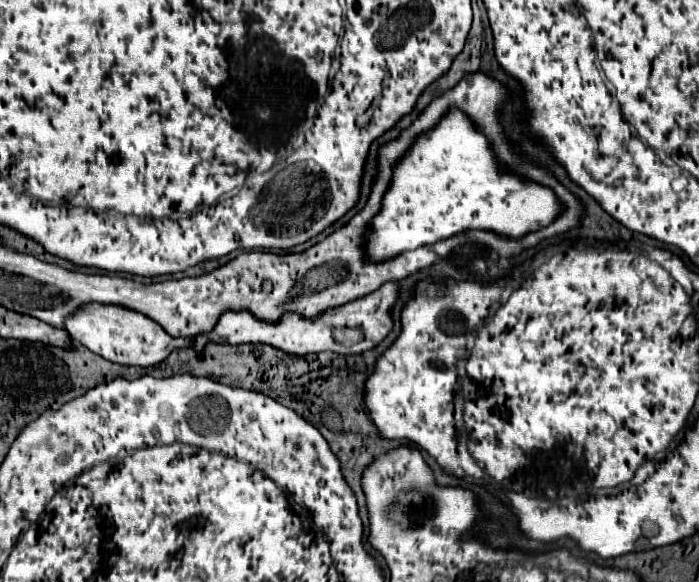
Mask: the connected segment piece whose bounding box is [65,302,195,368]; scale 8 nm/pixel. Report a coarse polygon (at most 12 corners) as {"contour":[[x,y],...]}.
{"contour":[[89,302],[65,318],[73,342],[153,366],[195,340],[125,306]]}

